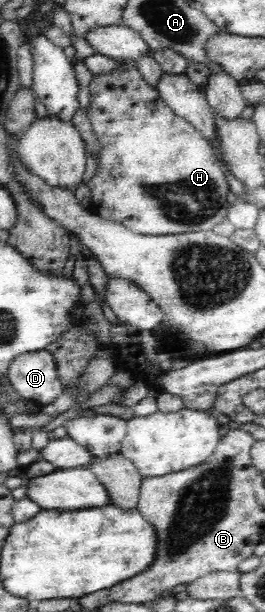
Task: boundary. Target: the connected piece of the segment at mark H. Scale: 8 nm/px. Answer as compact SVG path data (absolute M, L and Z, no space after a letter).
M115 57L109 72L93 75L85 114L95 138L95 174L86 183L91 192L91 209L104 222L121 224L140 236L168 236L205 232L225 218L230 182L218 162L214 147L188 120L180 117L145 80L136 61Z

